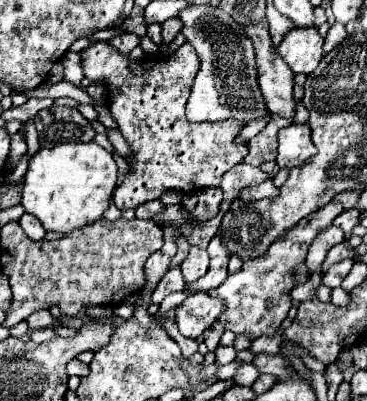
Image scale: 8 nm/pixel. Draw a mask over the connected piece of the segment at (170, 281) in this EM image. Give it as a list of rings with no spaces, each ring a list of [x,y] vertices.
[[[175,267],[175,269],[169,269],[169,271],[163,275],[163,279],[161,279],[159,287],[155,289],[155,293],[151,295],[151,299],[153,299],[153,303],[161,303],[169,293],[181,291],[181,289],[185,289],[185,281],[183,281],[183,277],[181,277],[181,269]]]

